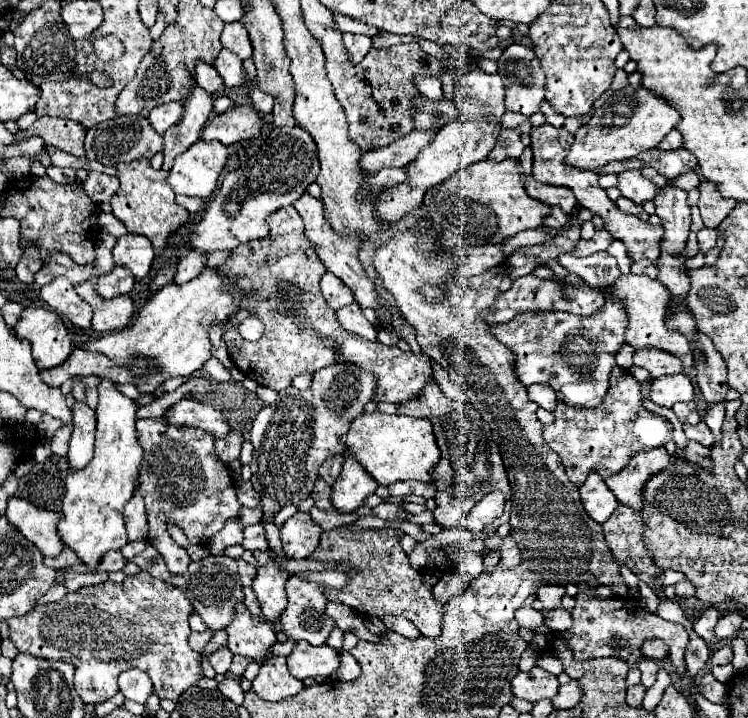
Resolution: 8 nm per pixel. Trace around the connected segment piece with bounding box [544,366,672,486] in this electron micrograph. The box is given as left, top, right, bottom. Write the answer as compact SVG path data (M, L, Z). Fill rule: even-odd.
M618 366L610 374L610 388L600 406L572 408L564 406L564 402L558 402L554 416L554 424L544 426L544 440L548 448L562 458L570 482L576 486L584 482L588 470L596 470L602 478L608 478L616 470L622 470L632 454L664 446L672 440L670 422L642 406L640 382L628 370Z

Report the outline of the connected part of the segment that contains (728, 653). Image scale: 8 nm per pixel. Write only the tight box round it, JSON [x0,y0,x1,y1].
[710,644,732,664]

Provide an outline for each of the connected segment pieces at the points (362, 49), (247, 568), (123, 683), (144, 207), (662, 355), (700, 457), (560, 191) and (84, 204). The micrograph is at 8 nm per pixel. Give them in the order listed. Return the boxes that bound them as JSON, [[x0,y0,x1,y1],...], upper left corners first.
[[344,34,370,62],[238,558,256,586],[118,670,152,702],[112,158,188,256],[634,348,682,378],[676,440,710,468],[524,174,576,214],[2,176,100,266]]

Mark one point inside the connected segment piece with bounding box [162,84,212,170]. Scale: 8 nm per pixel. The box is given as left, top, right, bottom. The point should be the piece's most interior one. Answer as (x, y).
(179, 138)

